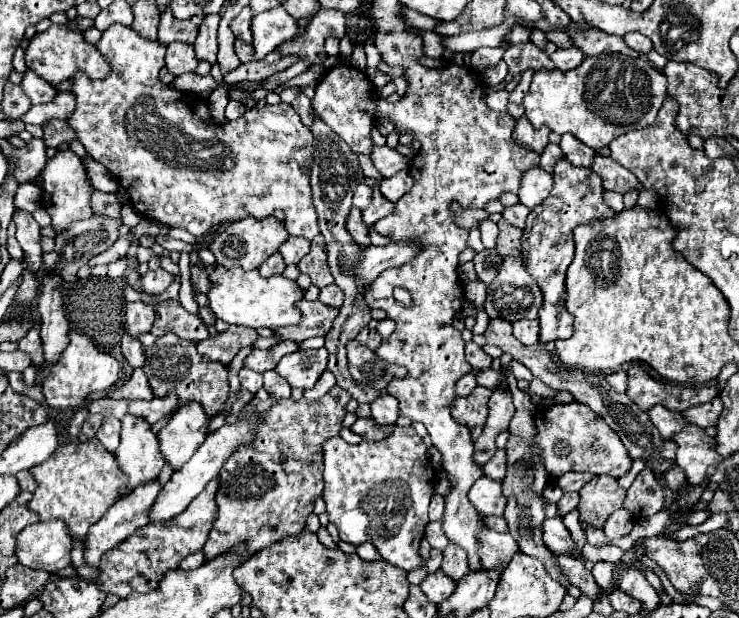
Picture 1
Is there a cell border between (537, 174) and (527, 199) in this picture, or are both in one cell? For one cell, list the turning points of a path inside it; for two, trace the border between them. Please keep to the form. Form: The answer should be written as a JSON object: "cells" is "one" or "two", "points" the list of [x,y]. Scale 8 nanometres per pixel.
{"cells":"one","points":[[528,197]]}

